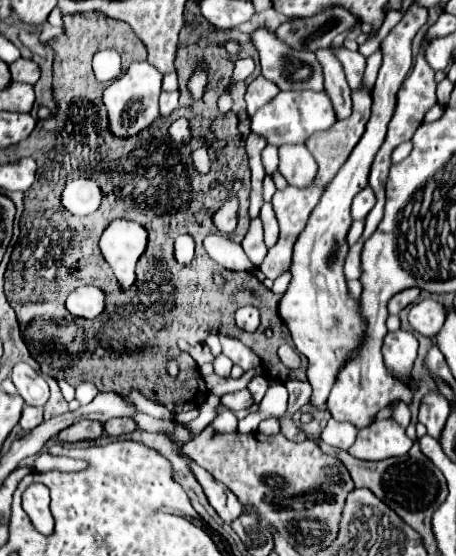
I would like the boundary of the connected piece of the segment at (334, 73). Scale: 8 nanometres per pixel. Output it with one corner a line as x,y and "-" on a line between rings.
321,49
315,53
317,61
323,67
323,75
325,75
325,89
333,101
335,107
335,115
337,119
345,119
351,113
351,89
347,85
345,73
341,63
335,59
331,49

